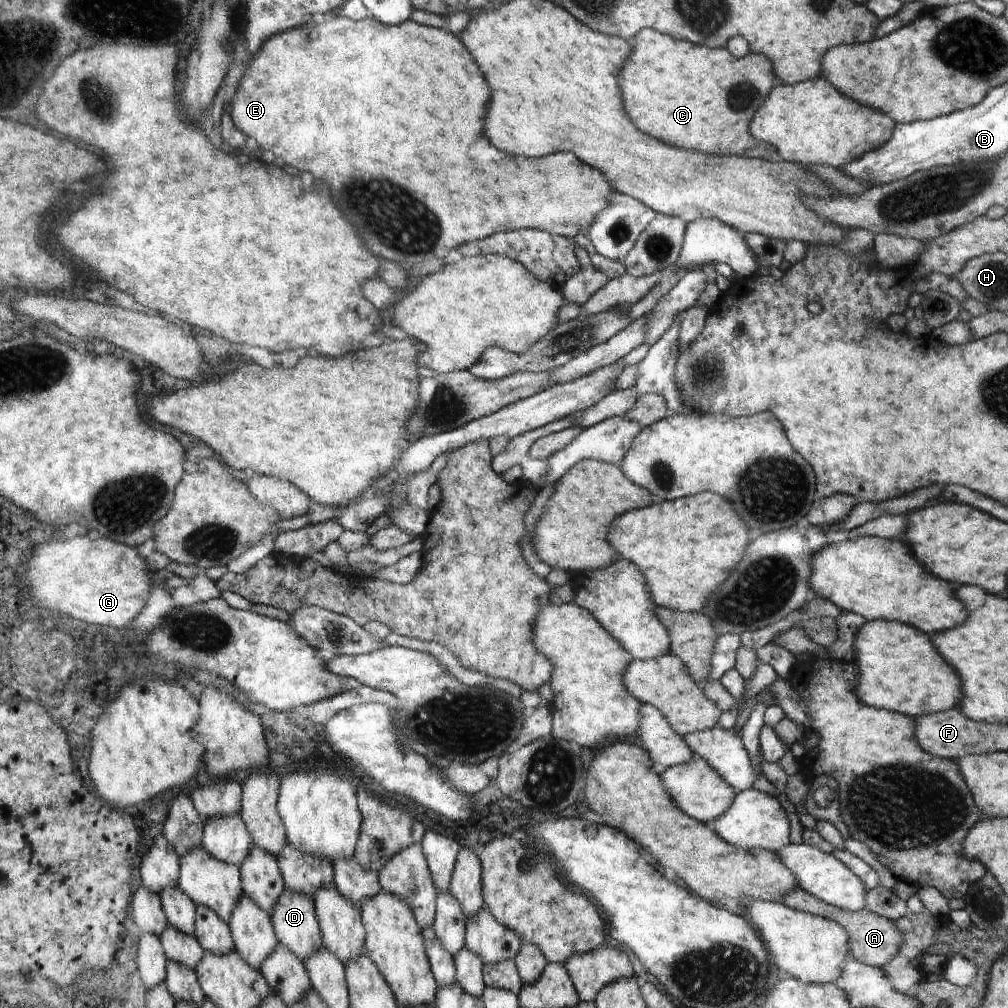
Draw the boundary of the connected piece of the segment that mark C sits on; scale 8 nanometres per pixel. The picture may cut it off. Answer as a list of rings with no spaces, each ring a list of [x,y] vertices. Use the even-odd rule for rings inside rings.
[[[646,28],[646,32],[642,32],[642,40],[636,42],[630,64],[622,70],[622,96],[626,96],[626,110],[630,112],[630,120],[634,120],[634,124],[638,124],[642,132],[678,148],[722,156],[736,154],[753,159],[780,161],[782,158],[777,149],[766,142],[758,141],[749,129],[753,116],[778,84],[773,62],[768,58],[762,54],[734,58],[726,48],[704,48],[696,44],[692,44],[690,48],[690,42],[684,40],[676,40],[674,46],[674,38]]]

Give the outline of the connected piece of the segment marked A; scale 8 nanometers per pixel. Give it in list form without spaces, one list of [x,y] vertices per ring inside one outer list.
[[[794,888],[794,891],[791,891],[789,895],[782,896],[780,903],[788,905],[789,908],[796,909],[797,911],[812,914],[812,916],[822,916],[826,920],[841,925],[850,936],[849,956],[872,967],[882,967],[884,964],[889,964],[890,960],[894,959],[894,956],[900,954],[902,944],[905,943],[905,934],[897,928],[894,921],[887,920],[885,917],[869,912],[866,909],[848,912],[832,904],[826,904],[825,901],[818,900],[817,897],[799,888]]]

